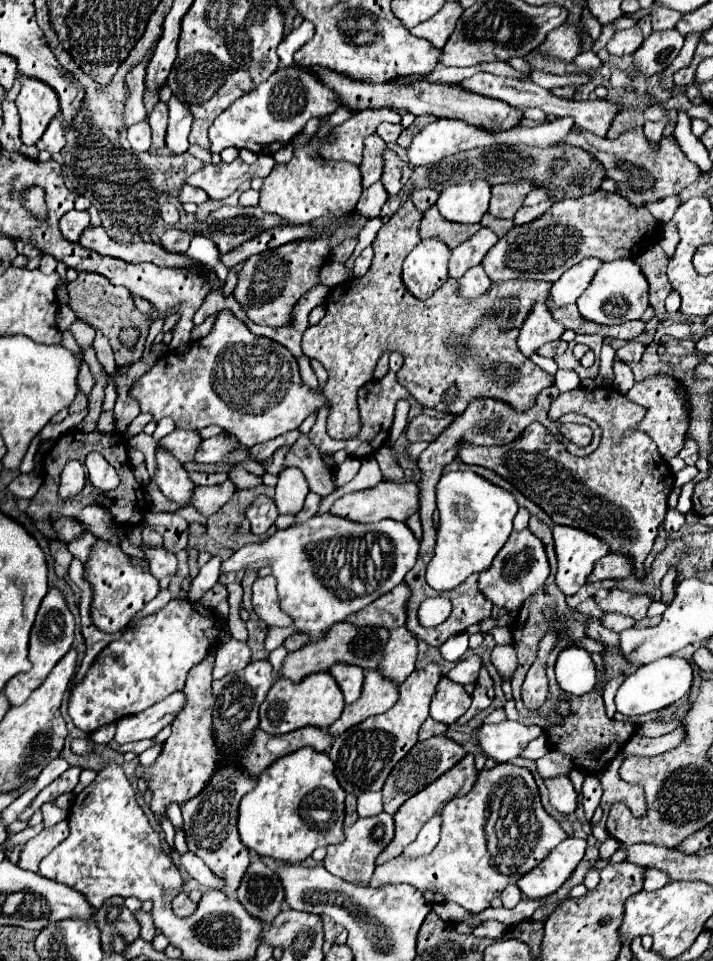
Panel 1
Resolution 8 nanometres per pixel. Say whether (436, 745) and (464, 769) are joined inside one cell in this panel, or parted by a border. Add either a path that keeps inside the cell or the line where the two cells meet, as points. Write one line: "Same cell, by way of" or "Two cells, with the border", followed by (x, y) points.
Two cells, with the border (411, 796), (415, 796), (415, 794), (421, 792), (429, 784), (432, 784), (447, 770), (453, 768), (466, 754)

